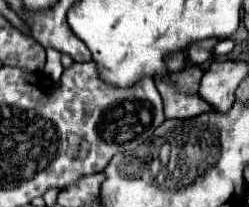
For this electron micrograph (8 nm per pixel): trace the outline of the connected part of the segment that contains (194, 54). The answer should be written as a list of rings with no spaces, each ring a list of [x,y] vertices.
[[[208,38],[208,40],[194,42],[194,44],[188,48],[188,58],[190,58],[194,64],[204,64],[204,62],[212,56],[212,50],[214,50],[216,44],[218,44],[216,38]]]

